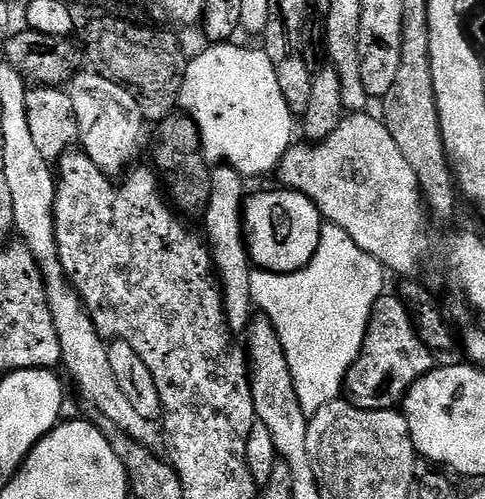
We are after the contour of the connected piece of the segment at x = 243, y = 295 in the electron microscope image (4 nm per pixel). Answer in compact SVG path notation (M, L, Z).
M214 165L211 169L211 196L203 211L203 234L207 239L209 253L213 256L213 269L221 288L227 324L234 335L244 335L248 331L255 310L251 296L251 276L255 273L255 267L249 257L249 246L245 243L243 221L243 207L247 197L245 186L246 179L233 166Z

